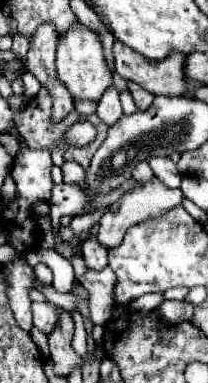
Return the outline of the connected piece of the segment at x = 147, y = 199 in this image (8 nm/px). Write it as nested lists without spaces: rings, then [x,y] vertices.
[[[154,177],[154,181],[150,181],[150,183],[146,183],[146,185],[138,183],[134,191],[124,193],[124,195],[102,215],[102,219],[100,219],[100,223],[98,223],[100,227],[98,227],[96,239],[98,239],[98,243],[100,243],[102,247],[114,249],[114,247],[118,247],[118,245],[122,243],[122,237],[124,237],[124,233],[126,233],[126,229],[128,229],[130,225],[140,223],[140,221],[146,221],[146,219],[150,219],[150,217],[158,217],[158,215],[162,215],[164,211],[168,211],[170,207],[182,205],[182,201],[184,201],[182,189],[166,189],[156,177]]]

